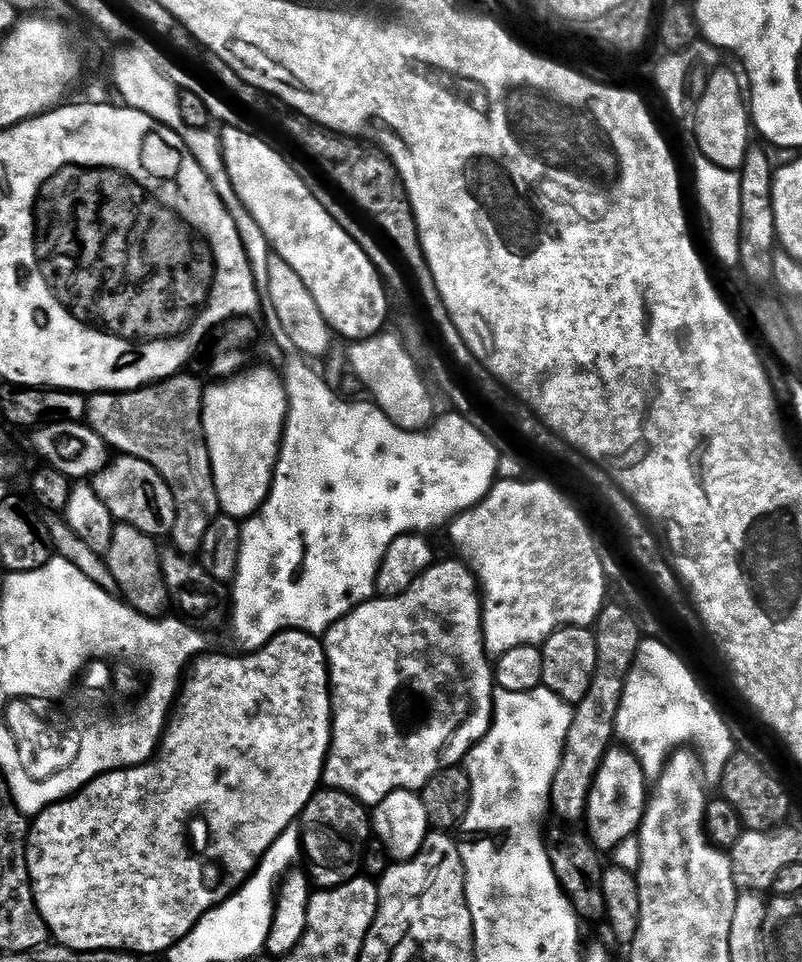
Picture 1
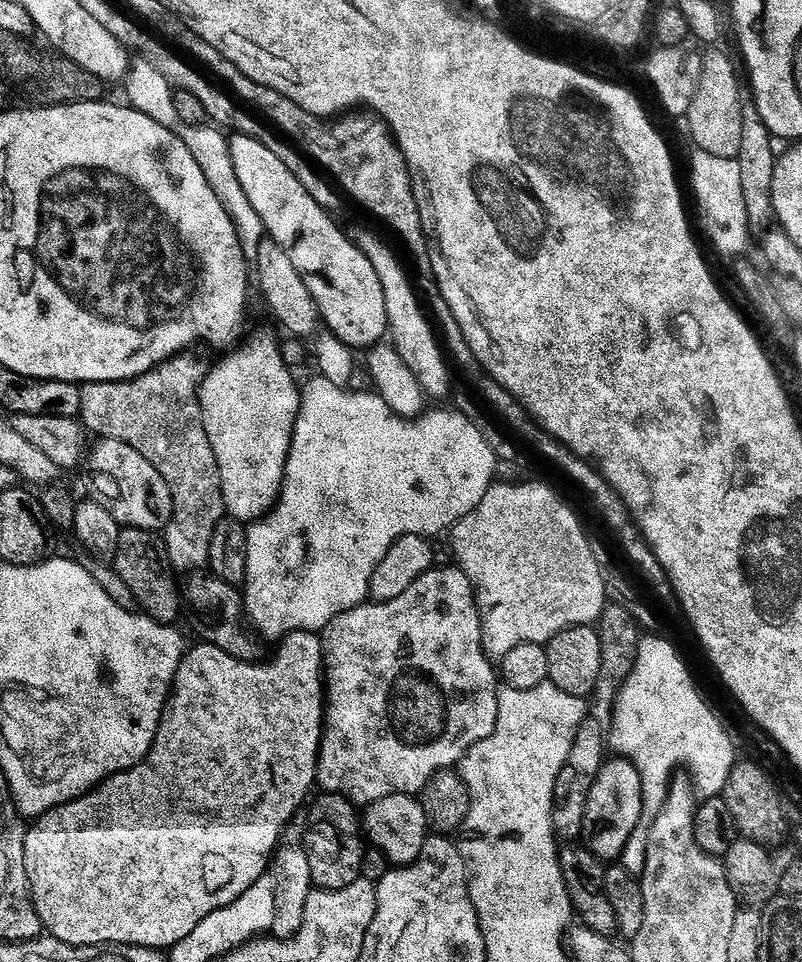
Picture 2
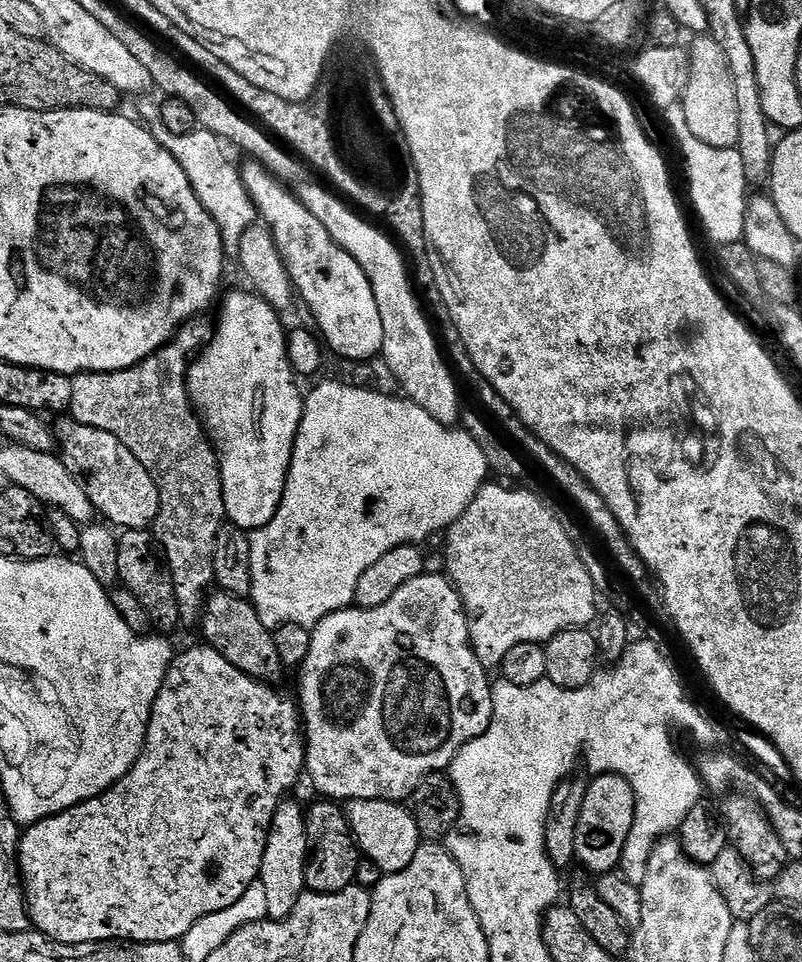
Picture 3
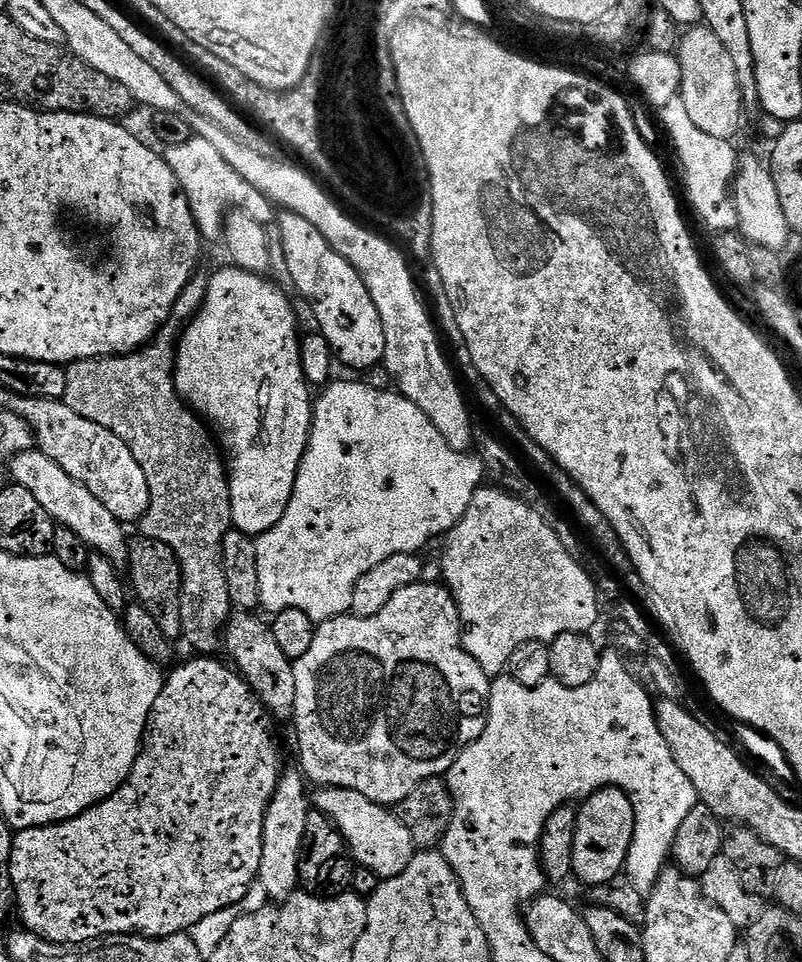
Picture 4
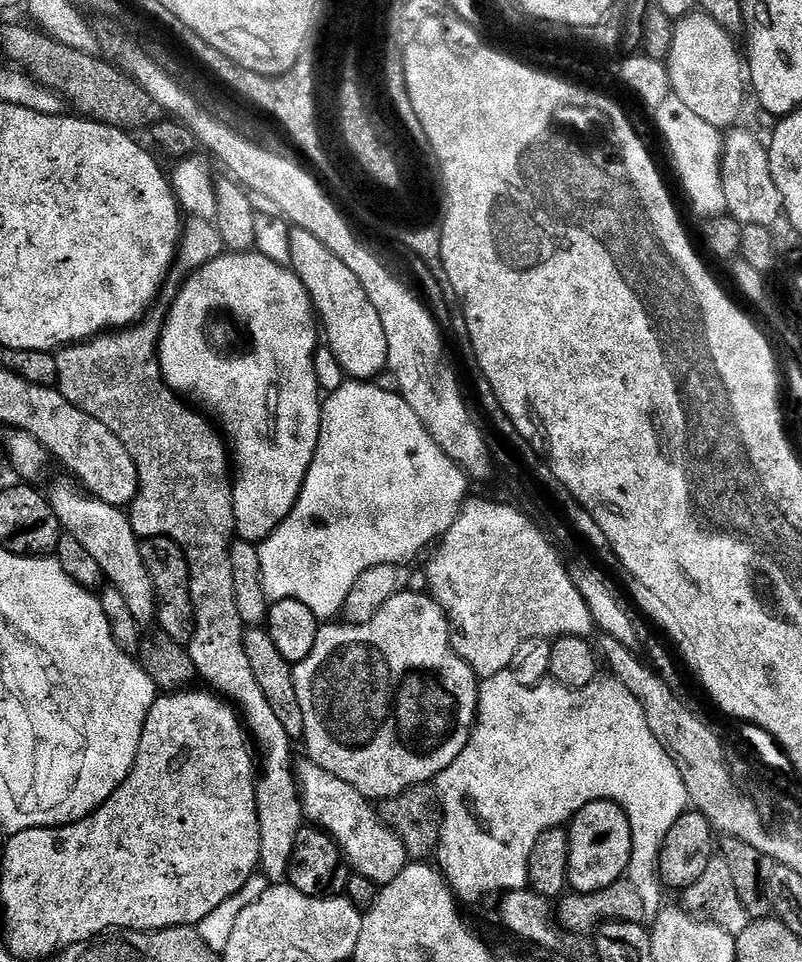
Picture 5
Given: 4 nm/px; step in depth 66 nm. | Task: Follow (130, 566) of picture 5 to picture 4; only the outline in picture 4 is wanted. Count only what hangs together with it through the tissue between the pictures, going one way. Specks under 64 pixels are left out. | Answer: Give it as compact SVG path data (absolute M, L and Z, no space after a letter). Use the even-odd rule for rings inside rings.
M33 450L18 454L11 462L10 476L15 484L30 490L34 498L38 498L39 504L46 509L46 514L56 521L57 525L62 528L69 528L87 544L93 553L100 553L109 559L112 564L124 566L128 563L128 546L130 536L127 536L125 525L120 523L82 482L70 478L58 462L54 462L45 452Z

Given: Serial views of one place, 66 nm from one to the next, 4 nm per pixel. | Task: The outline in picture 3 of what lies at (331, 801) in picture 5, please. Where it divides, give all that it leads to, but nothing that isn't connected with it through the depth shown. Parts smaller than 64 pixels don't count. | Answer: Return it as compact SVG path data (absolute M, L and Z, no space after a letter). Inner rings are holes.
M350 800L347 801L348 824L356 839L361 853L367 859L378 862L378 866L386 874L401 872L414 862L414 854L418 854L422 837L418 830L418 822L407 807L396 800Z

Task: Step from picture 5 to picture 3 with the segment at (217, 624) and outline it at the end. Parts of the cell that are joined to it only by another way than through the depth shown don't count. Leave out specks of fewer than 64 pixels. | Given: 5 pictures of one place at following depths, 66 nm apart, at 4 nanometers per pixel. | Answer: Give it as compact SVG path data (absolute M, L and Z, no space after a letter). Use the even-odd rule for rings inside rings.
M191 327L180 331L158 349L153 356L146 357L133 368L121 372L81 372L72 377L74 398L71 411L79 424L94 426L114 434L142 466L154 478L160 495L160 517L154 525L156 541L164 547L168 565L174 578L174 594L178 598L180 619L185 625L195 625L204 611L204 601L216 584L214 568L214 542L218 542L218 530L226 523L226 506L222 494L220 460L212 447L204 425L188 398L188 366L198 350L206 344L206 336L191 332ZM293 798L285 799L274 814L274 822L268 831L266 850L262 854L262 866L258 883L266 890L267 919L284 920L298 906L298 898L305 892L304 879L308 864L308 817L305 809Z

